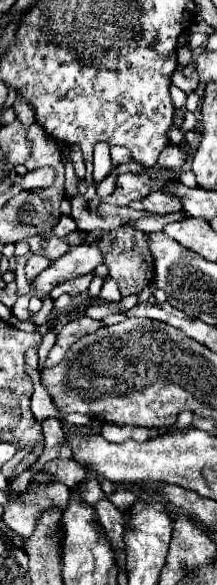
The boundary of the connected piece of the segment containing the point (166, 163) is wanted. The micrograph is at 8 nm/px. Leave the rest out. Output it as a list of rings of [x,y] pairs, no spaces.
[[[167,145],[165,151],[161,151],[157,165],[171,169],[171,171],[177,171],[177,169],[181,169],[185,159],[187,159],[187,153],[183,151],[183,145]]]

